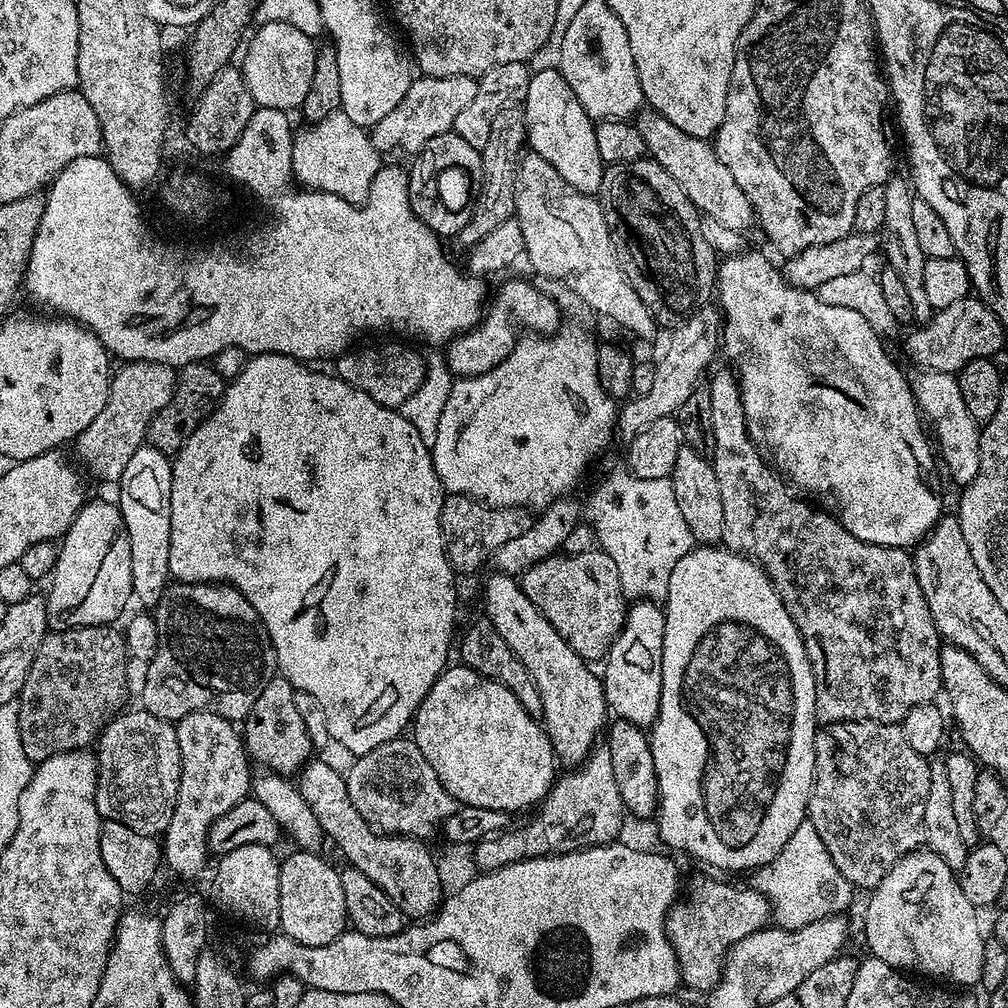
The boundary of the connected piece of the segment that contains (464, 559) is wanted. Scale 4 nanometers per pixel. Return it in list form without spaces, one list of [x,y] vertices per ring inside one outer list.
[[[445,495],[442,502],[440,525],[444,549],[453,573],[476,572],[484,563],[495,557],[498,546],[526,534],[534,523],[534,516],[527,508],[491,508],[489,504],[479,504],[468,496]]]

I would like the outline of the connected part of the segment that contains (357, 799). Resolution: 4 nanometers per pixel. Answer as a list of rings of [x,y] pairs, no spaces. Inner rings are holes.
[[[397,738],[357,756],[346,779],[350,802],[358,814],[366,818],[370,827],[385,834],[417,838],[429,838],[435,832],[437,835],[444,820],[450,818],[458,806],[446,786],[438,782],[434,766],[422,758],[422,750],[418,750],[411,738]]]

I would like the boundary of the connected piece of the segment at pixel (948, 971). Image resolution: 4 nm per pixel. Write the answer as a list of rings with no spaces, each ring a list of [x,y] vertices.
[[[907,852],[869,896],[864,908],[864,940],[871,955],[905,974],[937,976],[937,981],[952,986],[979,985],[986,936],[980,933],[978,910],[962,894],[957,873],[938,854]]]

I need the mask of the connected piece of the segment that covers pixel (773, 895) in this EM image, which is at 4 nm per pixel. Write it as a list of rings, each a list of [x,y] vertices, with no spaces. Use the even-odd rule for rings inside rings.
[[[810,822],[800,824],[790,834],[790,842],[782,846],[778,858],[755,869],[753,876],[756,877],[750,880],[751,887],[767,898],[770,916],[777,928],[801,928],[827,916],[847,913],[854,893],[853,884],[834,866],[822,838],[818,838],[818,830]]]

